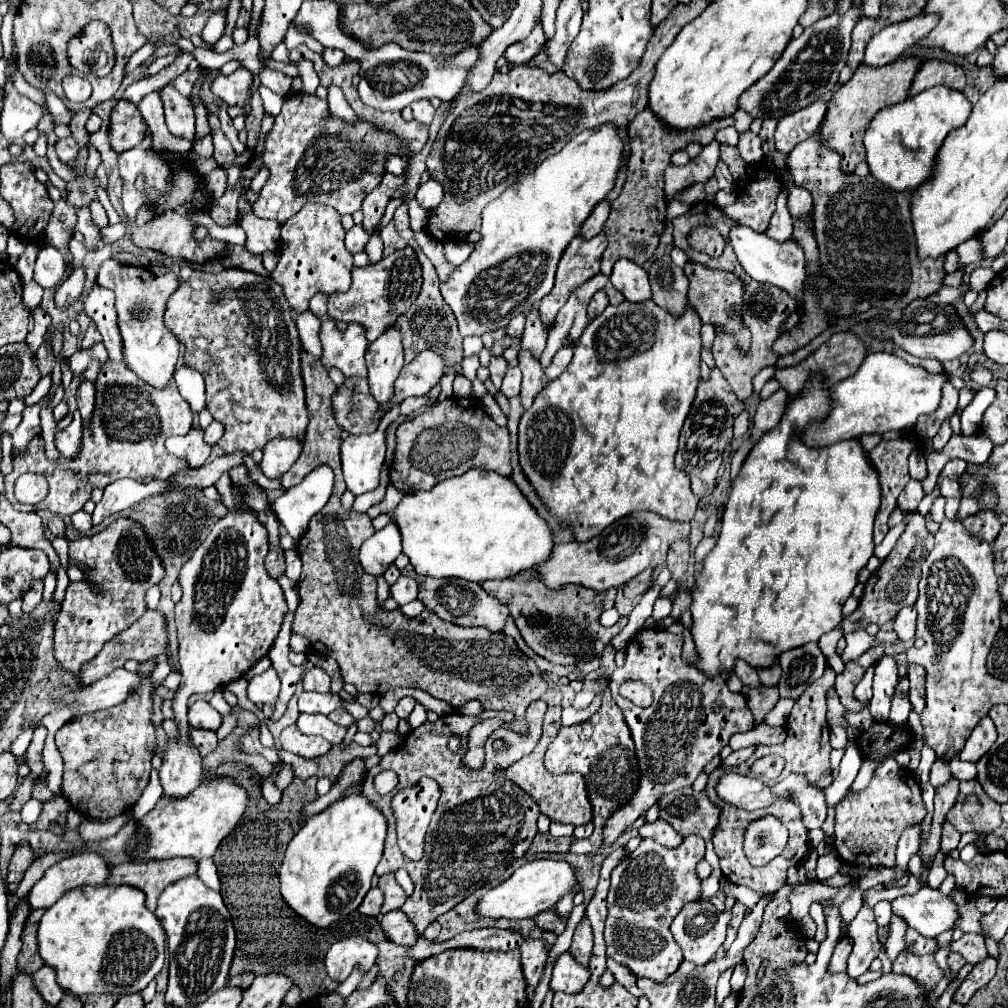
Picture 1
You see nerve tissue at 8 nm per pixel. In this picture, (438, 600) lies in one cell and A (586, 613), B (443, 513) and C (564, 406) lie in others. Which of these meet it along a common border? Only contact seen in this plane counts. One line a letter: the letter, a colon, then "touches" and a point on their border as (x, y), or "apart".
A: touches (496, 598)
B: touches (449, 576)
C: apart

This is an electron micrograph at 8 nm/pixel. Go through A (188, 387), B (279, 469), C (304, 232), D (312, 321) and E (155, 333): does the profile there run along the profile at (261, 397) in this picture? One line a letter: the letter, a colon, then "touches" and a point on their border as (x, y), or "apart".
A: touches (202, 377)
B: touches (281, 438)
C: touches (283, 293)
D: touches (298, 331)
E: touches (163, 318)

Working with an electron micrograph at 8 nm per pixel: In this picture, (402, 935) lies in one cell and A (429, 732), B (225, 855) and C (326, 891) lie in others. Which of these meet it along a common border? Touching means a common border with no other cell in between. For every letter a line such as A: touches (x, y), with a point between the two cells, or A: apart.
A: touches (411, 921)
B: touches (383, 932)
C: apart

